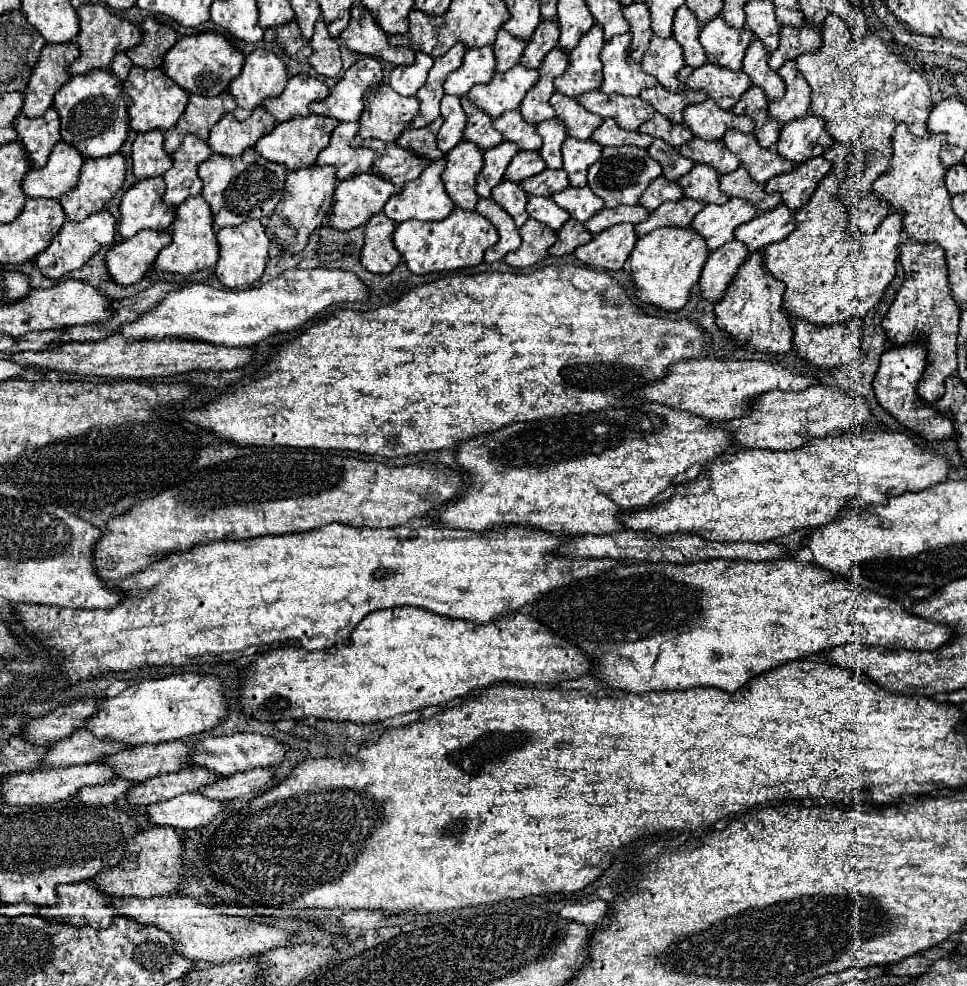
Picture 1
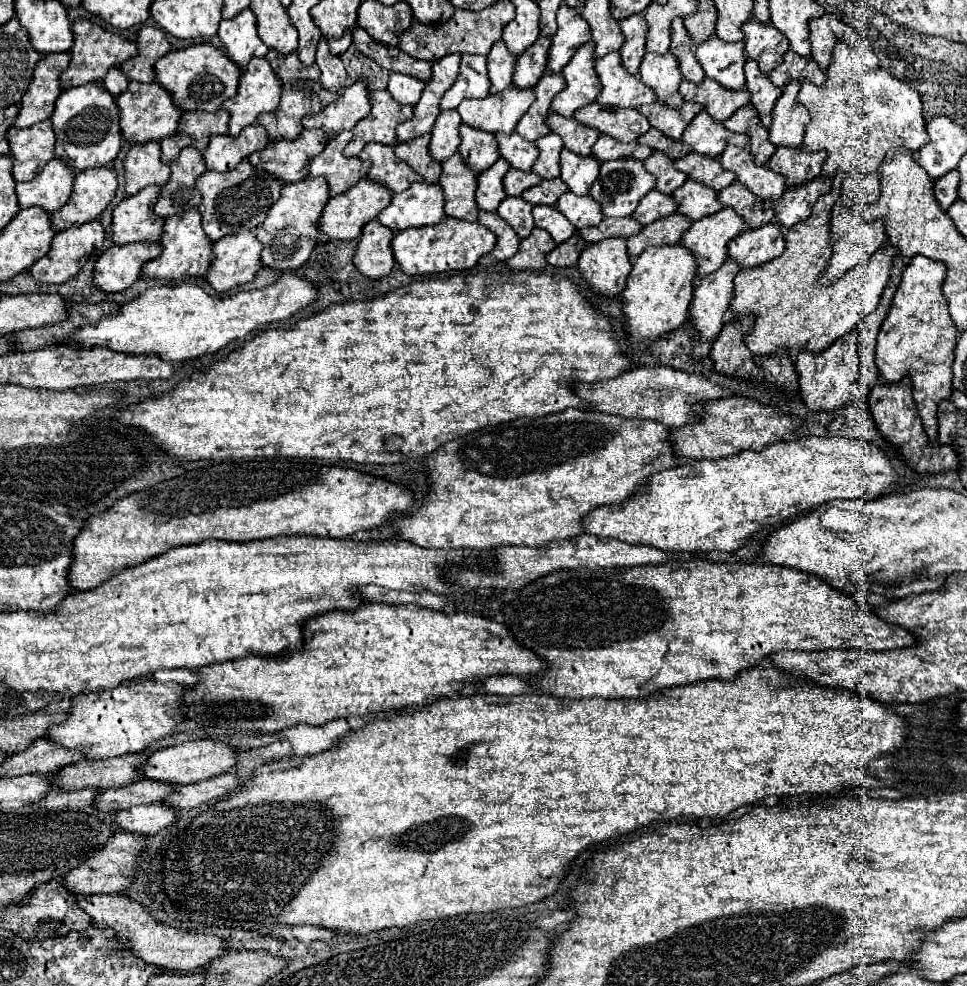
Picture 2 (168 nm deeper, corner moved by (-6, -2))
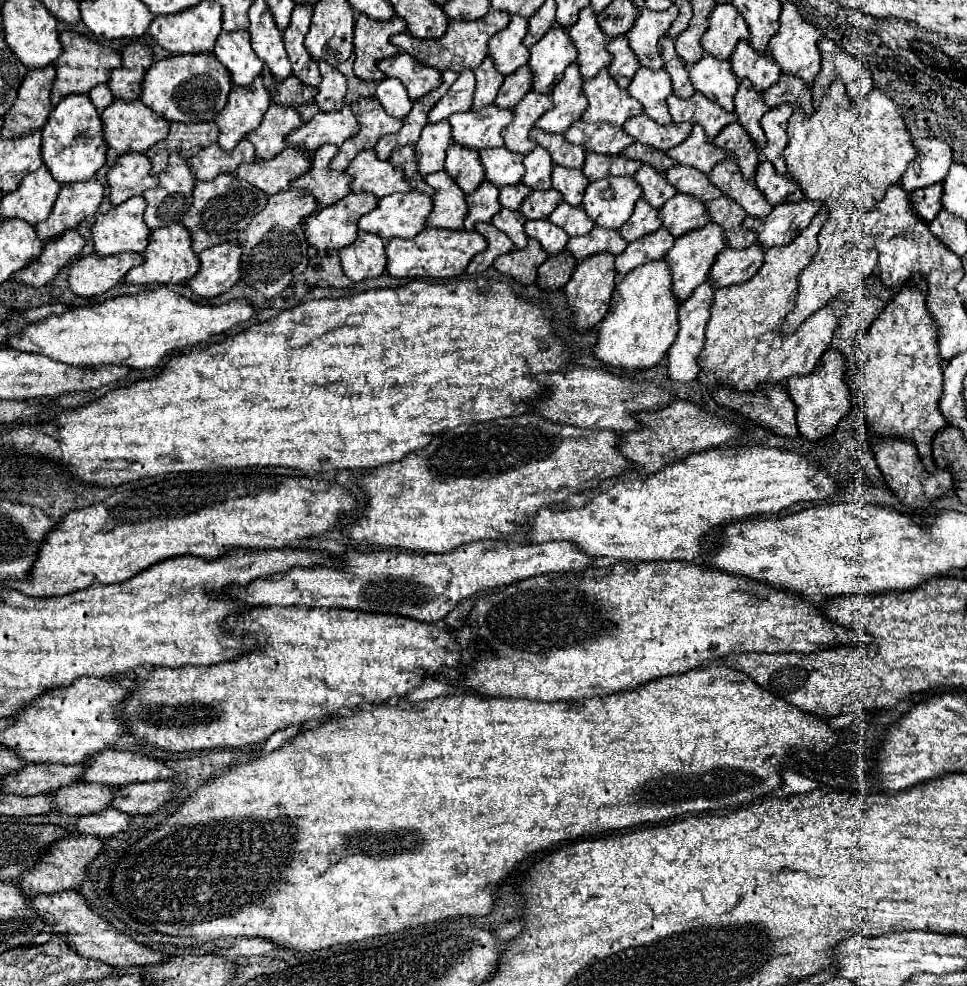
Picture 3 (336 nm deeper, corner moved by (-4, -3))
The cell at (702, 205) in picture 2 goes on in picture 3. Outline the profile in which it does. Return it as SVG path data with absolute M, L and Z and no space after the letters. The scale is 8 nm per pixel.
M676 194L674 198L670 198L662 206L660 216L662 216L662 226L668 228L674 238L710 222L704 202L700 202L692 194Z

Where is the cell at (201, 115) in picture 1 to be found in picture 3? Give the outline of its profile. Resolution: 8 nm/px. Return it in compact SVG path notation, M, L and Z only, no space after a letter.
M170 122L168 136L146 152L148 158L152 160L152 174L158 176L166 168L168 156L172 152L178 152L184 158L192 158L202 148L216 144L218 136L220 136L220 128L216 122L198 122L198 124Z

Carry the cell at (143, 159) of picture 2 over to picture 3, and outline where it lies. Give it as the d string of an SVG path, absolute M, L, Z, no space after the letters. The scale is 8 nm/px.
M128 152L116 160L108 170L110 202L122 204L132 196L138 196L150 188L158 186L158 178L150 174L150 158L140 152Z

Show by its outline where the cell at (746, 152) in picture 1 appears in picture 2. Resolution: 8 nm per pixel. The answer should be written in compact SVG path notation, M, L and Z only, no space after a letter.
M728 145L724 153L720 155L720 165L728 171L732 171L740 185L748 187L756 197L760 199L780 199L786 191L784 179L778 177L774 171L760 167L754 163L748 149L740 149L734 145Z

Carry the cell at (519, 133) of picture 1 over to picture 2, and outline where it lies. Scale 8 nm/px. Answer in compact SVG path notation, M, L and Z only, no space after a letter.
M496 133L496 143L498 143L498 151L500 157L518 171L530 171L536 157L538 157L538 149L534 143L522 139L518 133L512 135L504 135L504 133Z

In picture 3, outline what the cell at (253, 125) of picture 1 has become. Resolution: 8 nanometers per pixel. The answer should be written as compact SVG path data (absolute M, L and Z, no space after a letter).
M248 138L240 140L234 150L222 150L218 144L212 144L200 154L188 160L190 168L196 172L198 180L212 180L222 172L236 172L242 162L254 162L254 146Z

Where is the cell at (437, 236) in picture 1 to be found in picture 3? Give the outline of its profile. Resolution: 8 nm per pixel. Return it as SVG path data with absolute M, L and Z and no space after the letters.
M426 226L420 234L410 240L392 238L386 246L388 264L386 270L394 278L452 278L466 272L470 260L486 250L486 238L476 230L446 230Z

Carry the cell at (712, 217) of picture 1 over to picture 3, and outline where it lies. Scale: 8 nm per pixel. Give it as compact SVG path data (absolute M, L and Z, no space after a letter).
M710 222L698 230L690 230L690 232L682 234L680 238L676 238L674 246L666 252L664 260L668 260L668 264L672 268L672 290L678 300L688 298L696 286L700 286L702 282L708 280L708 272L714 264L714 258L726 246L728 246L728 240L724 238L724 230L720 230L720 226L716 226L716 222Z

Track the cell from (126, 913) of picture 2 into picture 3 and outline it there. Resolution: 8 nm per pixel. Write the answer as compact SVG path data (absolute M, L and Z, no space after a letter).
M66 890L66 892L56 892L56 894L38 894L32 898L30 902L32 910L36 910L44 920L44 932L42 936L34 938L34 944L44 944L50 940L52 934L66 934L68 936L68 944L82 954L84 958L92 958L92 960L100 960L108 966L114 968L138 968L138 966L156 966L162 960L168 960L170 956L164 952L154 952L150 946L138 944L134 942L132 936L118 932L108 920L104 920L86 900L84 894L76 892L76 890Z

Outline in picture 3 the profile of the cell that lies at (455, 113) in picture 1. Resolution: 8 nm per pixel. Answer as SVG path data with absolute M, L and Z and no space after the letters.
M448 120L426 124L420 140L416 142L416 162L420 156L420 162L418 162L420 174L426 176L430 172L438 172L444 168L446 148L450 146L450 142L452 142L452 126L448 124Z

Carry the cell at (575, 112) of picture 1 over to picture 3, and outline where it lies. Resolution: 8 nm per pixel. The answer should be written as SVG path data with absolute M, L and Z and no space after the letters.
M532 128L530 130L532 138L536 138L536 142L546 148L552 156L552 162L554 164L560 164L560 166L566 166L566 168L582 168L584 164L584 148L568 142L562 134L548 134L544 130L538 130L538 128Z

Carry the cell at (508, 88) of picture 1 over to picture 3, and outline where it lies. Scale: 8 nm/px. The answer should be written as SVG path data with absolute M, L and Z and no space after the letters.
M496 104L484 106L484 110L456 112L450 116L452 140L468 148L492 148L504 146L502 130L514 120L512 110L498 108Z

